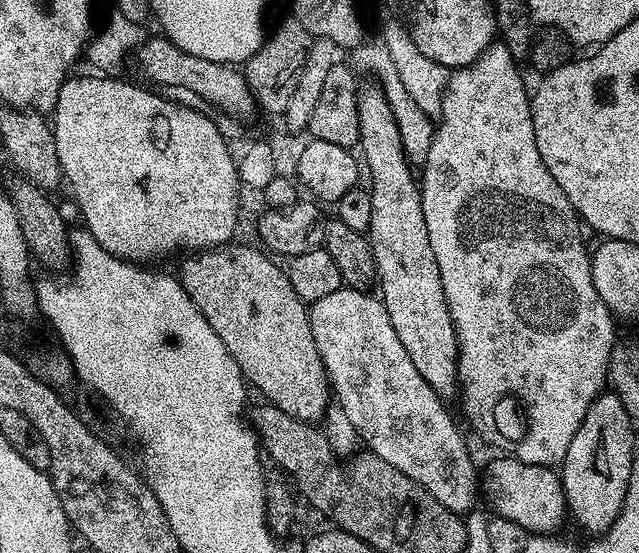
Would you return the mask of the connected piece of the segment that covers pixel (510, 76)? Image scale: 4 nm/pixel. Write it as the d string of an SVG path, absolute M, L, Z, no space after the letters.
M494 42L483 54L465 65L457 68L448 77L448 87L444 89L442 114L432 133L432 145L423 157L424 176L419 181L422 198L422 214L426 218L426 234L430 238L430 250L434 250L434 262L438 262L438 274L442 274L442 290L450 310L450 318L456 331L456 345L460 355L456 361L459 395L464 395L464 412L472 423L472 428L488 444L500 448L501 453L515 456L527 464L545 466L563 465L566 450L578 434L578 426L586 418L586 410L605 391L608 379L608 364L612 345L618 332L612 329L614 317L602 302L592 277L592 257L590 248L584 245L580 237L582 221L566 198L562 186L554 182L554 174L546 170L542 154L534 142L534 122L532 121L532 102L530 88L524 85L520 77L517 57L503 42Z

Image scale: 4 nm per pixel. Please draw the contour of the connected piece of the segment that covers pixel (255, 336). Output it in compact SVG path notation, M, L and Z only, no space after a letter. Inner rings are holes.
M229 242L218 248L189 255L185 259L188 261L178 271L178 279L206 318L206 322L214 326L214 334L222 338L222 343L226 350L230 350L234 362L238 362L245 381L250 382L251 387L253 384L264 395L263 399L278 410L299 420L319 421L330 404L330 385L328 371L318 354L318 346L314 342L314 334L308 321L309 309L305 301L294 294L294 286L290 286L287 271L281 265L279 268L275 264L277 261L267 251L236 243Z

